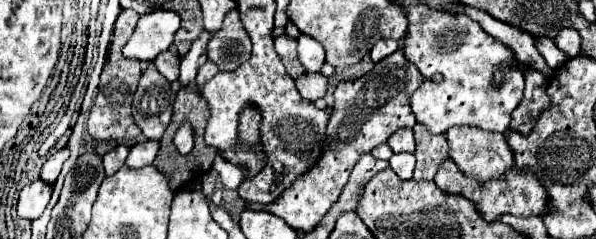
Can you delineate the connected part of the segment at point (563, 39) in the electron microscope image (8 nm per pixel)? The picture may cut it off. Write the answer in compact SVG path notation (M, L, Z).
M564 28L556 38L554 38L556 46L564 52L569 58L573 58L580 54L580 34L572 28Z

